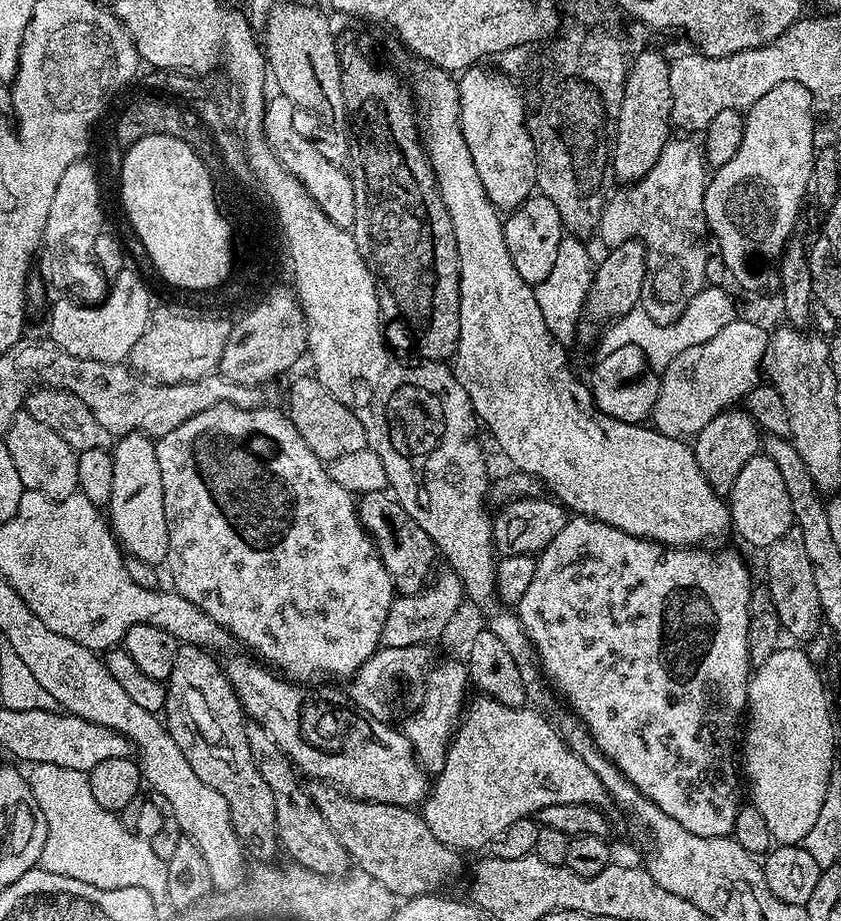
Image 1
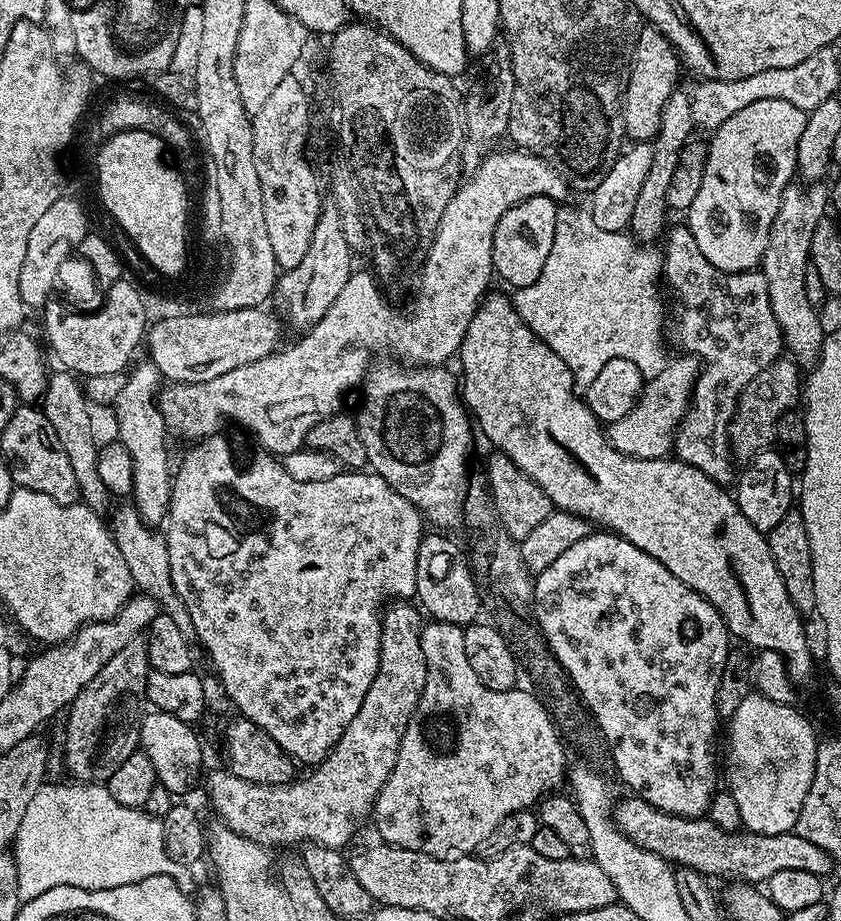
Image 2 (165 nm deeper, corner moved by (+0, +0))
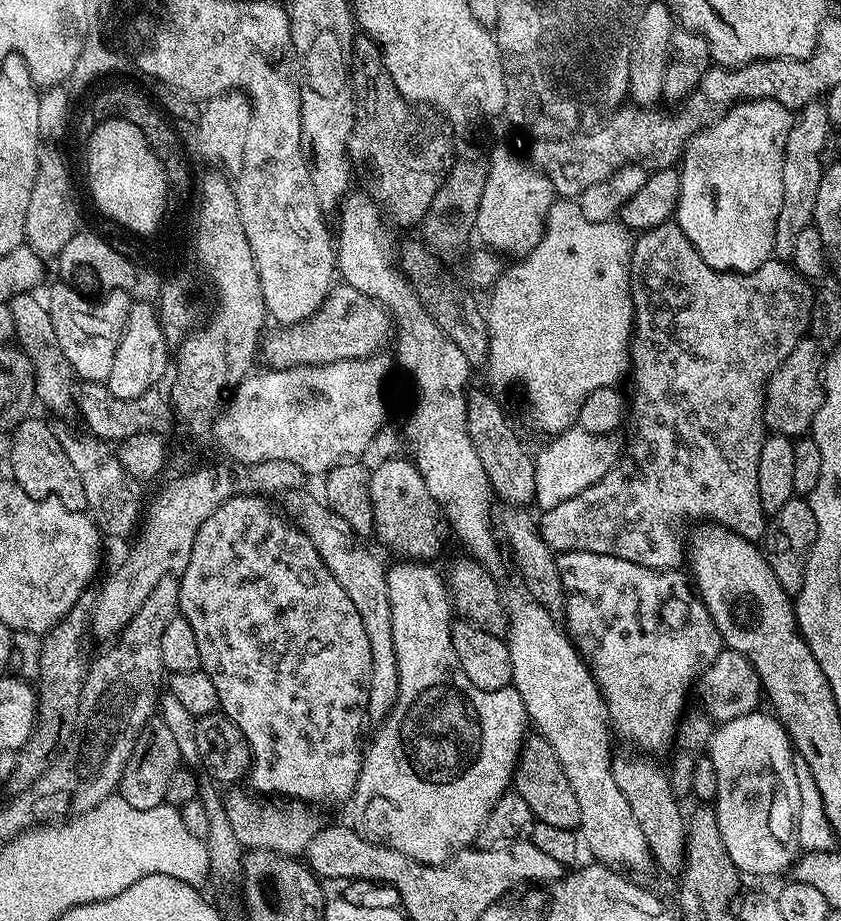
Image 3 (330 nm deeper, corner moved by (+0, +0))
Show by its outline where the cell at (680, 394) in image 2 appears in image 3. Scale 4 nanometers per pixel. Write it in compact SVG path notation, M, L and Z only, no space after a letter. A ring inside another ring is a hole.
M573 426L565 432L555 433L552 440L539 453L535 453L536 499L537 509L553 508L566 502L566 498L574 498L574 494L582 494L586 486L594 486L611 468L620 461L622 444L616 441L615 435L590 434L590 430Z

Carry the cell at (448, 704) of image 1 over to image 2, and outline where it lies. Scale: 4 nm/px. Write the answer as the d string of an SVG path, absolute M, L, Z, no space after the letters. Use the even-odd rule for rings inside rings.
M412 602L393 603L381 615L378 674L362 698L362 710L354 714L354 722L346 726L342 738L305 780L262 786L238 778L224 766L203 777L204 792L223 824L269 850L288 850L291 844L347 849L360 820L369 819L372 805L394 770L404 731L424 693L426 658L420 645L420 616L421 609Z

